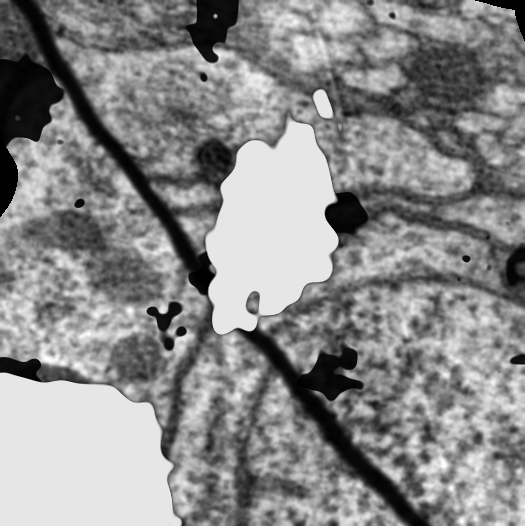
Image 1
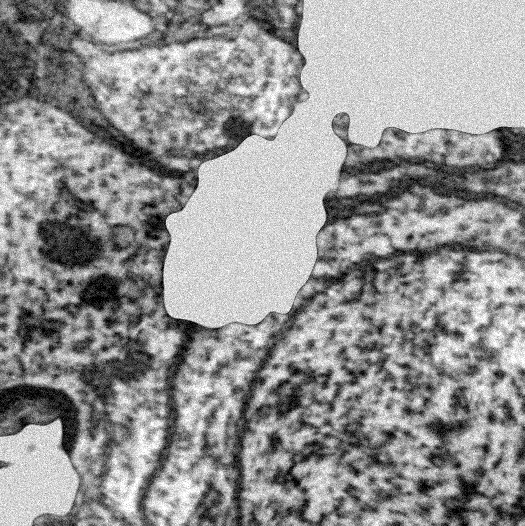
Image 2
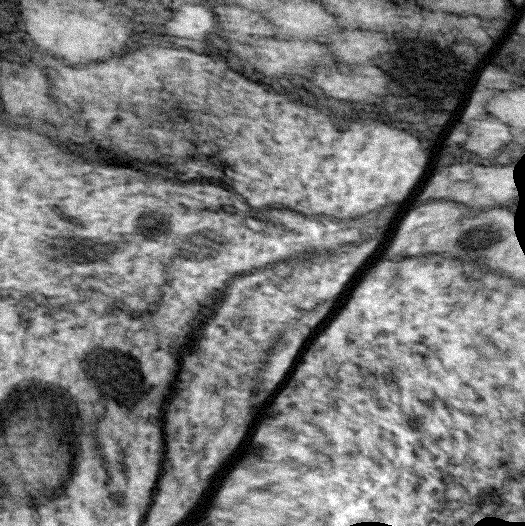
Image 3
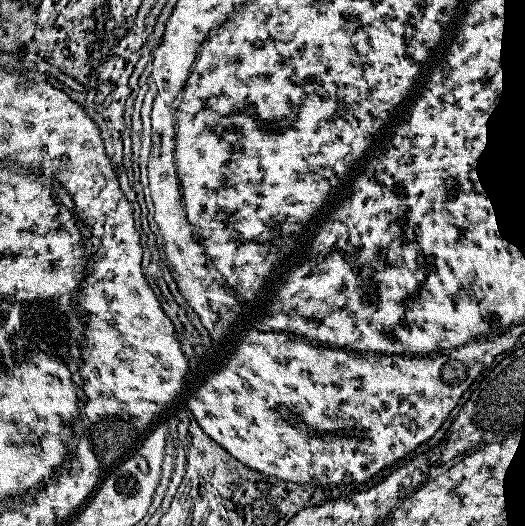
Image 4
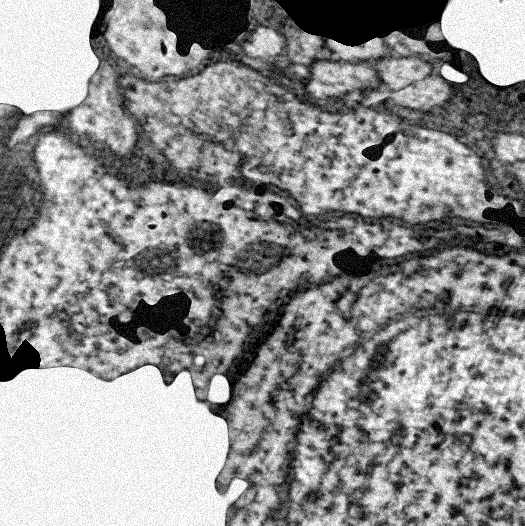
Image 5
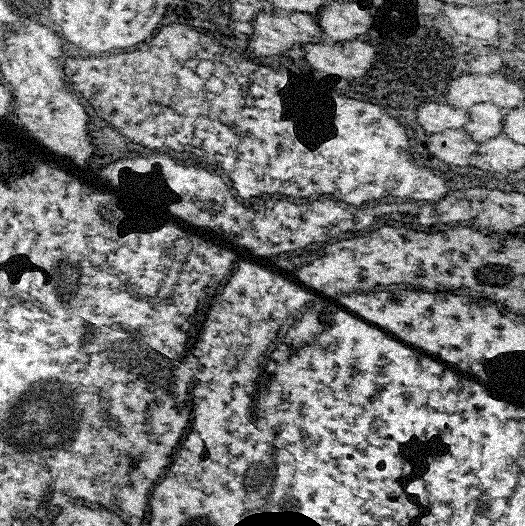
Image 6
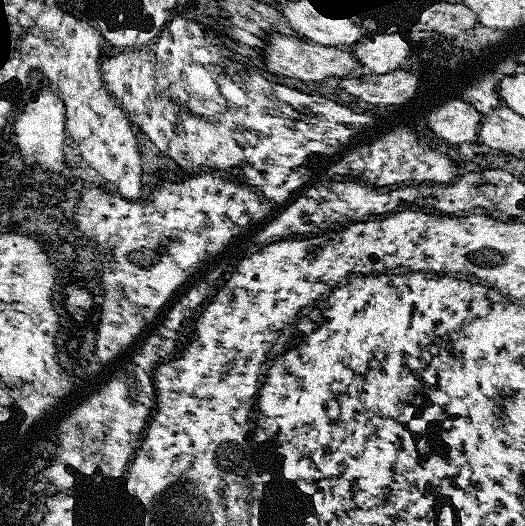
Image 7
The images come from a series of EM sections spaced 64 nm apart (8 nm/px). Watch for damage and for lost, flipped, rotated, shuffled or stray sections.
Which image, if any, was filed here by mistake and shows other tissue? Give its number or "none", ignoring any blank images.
4

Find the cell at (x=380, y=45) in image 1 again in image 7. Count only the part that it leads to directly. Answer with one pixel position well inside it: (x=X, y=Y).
(x=382, y=55)

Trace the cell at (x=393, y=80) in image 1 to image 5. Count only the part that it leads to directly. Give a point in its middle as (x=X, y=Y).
(x=417, y=94)

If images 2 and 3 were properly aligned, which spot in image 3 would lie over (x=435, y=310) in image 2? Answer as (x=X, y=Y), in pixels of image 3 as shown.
(x=370, y=315)

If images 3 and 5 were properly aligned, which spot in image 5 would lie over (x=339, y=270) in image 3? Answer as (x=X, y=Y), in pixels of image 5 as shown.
(x=401, y=282)

